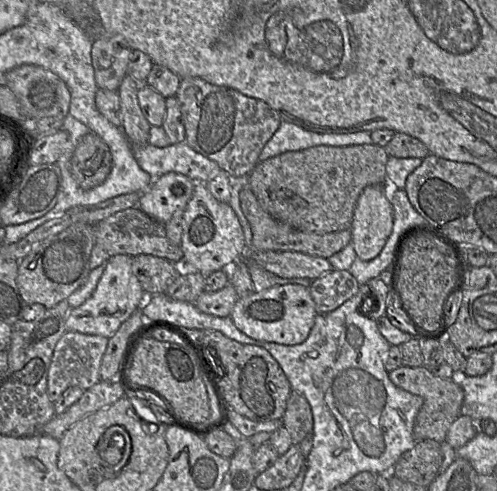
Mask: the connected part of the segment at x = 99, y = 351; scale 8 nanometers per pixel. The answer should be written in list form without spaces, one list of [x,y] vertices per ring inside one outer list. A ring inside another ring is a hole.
[[[65,332],[57,342],[47,376],[47,395],[54,402],[70,387],[87,390],[100,381],[100,364],[107,348],[108,338],[78,332]]]

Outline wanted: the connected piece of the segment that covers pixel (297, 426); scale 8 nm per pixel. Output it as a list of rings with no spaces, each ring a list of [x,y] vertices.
[[[292,391],[288,398],[282,426],[289,432],[292,445],[299,445],[306,436],[312,435],[311,407],[305,397],[296,391]]]

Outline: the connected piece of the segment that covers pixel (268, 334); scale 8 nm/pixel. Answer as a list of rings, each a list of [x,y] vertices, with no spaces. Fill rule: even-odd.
[[[286,284],[239,298],[230,317],[235,326],[250,338],[282,345],[297,345],[308,338],[317,314],[309,287]]]

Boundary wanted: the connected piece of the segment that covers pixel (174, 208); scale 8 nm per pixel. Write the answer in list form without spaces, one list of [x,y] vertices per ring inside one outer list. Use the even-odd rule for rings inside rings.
[[[169,172],[154,178],[151,186],[143,192],[139,208],[156,221],[167,223],[175,214],[184,211],[194,188],[195,182],[187,176]]]

